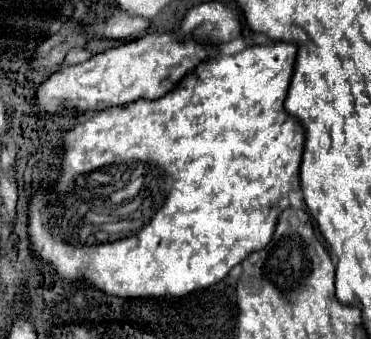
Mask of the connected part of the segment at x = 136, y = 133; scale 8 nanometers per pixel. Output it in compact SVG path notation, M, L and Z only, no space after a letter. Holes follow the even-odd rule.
M278 42L270 46L250 46L234 56L212 54L208 60L204 60L192 72L188 72L162 98L138 100L130 106L102 110L90 118L80 120L72 130L66 132L62 140L62 156L56 166L60 176L56 178L56 182L42 186L28 202L28 240L30 240L28 248L44 264L48 264L60 278L68 282L82 282L82 284L86 282L88 286L118 298L162 298L162 296L182 298L190 292L204 290L220 282L236 264L240 264L246 258L246 254L262 250L262 246L270 242L278 214L290 206L288 194L292 190L298 190L298 170L304 150L304 128L296 118L284 112L284 98L288 94L288 82L294 72L292 68L294 60L296 60L296 46L288 42ZM92 208L98 210L96 214L108 214L110 220L102 224L86 222L80 226L80 220L84 220L84 216Z

